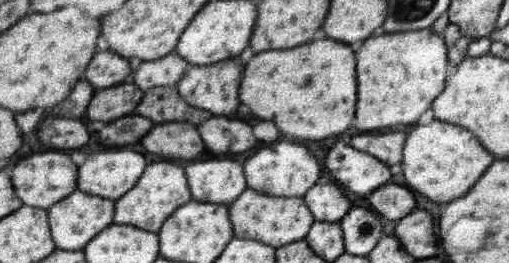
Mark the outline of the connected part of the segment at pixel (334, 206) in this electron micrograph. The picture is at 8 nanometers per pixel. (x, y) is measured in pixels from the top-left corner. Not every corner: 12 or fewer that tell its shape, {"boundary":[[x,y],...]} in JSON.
{"boundary":[[336,184],[303,197],[317,221],[342,221],[352,200]]}

